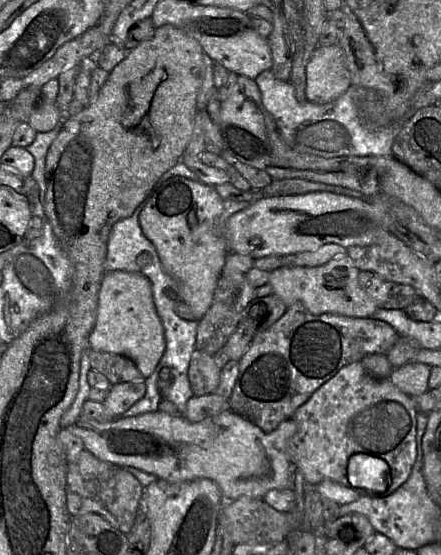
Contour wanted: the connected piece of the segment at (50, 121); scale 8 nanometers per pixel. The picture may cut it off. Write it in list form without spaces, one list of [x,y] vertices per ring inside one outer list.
[[[57,78],[46,82],[41,87],[39,102],[28,120],[28,124],[36,133],[48,132],[61,125],[66,113],[56,104],[58,90]]]

